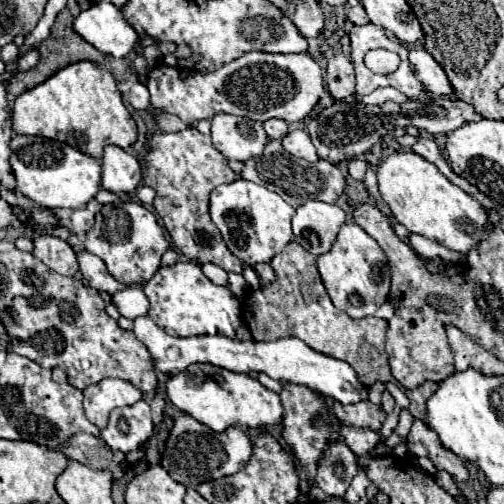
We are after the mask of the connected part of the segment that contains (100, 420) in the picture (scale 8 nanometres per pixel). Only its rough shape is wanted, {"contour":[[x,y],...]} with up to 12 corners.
{"contour":[[103,379],[83,393],[85,415],[99,429],[111,409],[143,397],[123,379]]}

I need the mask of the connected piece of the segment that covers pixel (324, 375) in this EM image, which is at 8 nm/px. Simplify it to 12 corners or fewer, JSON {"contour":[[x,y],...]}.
{"contour":[[147,315],[133,333],[157,371],[191,363],[263,371],[343,405],[367,399],[355,369],[297,337],[171,337]]}

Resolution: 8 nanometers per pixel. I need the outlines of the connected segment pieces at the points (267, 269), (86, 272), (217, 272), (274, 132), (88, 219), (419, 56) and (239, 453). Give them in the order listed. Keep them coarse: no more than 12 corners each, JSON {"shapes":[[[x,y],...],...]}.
{"shapes":[[[267,263],[255,265],[257,275],[265,283],[275,281],[275,271]],[[77,251],[85,285],[115,295],[127,285],[115,281],[99,257]],[[205,263],[203,273],[217,285],[227,285],[227,271]],[[281,119],[263,123],[269,139],[283,139],[289,125]],[[75,209],[71,229],[83,237],[93,227],[89,209]],[[425,49],[409,51],[415,77],[433,95],[451,95],[445,71]],[[183,413],[161,465],[177,483],[237,473],[251,457],[239,425],[213,433]]]}

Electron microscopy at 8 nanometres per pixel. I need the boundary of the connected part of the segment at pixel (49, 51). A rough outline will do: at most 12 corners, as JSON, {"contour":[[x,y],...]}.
{"contour":[[57,13],[37,47],[39,63],[17,73],[7,91],[21,95],[77,61],[103,63],[103,53],[73,33],[73,15]]}

